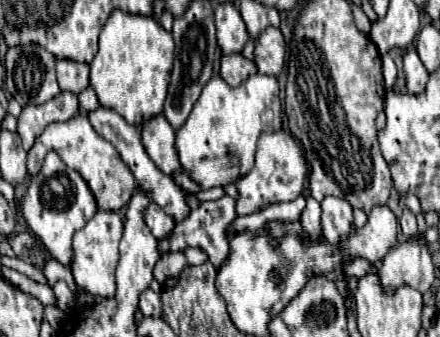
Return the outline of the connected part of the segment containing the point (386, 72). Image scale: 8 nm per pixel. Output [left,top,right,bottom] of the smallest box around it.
[381,53,397,90]

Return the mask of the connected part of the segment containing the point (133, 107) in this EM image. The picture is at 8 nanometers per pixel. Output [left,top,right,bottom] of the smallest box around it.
[91,10,173,126]

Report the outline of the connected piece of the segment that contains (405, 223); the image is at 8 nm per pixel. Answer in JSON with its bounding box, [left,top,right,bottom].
[399,208,417,238]

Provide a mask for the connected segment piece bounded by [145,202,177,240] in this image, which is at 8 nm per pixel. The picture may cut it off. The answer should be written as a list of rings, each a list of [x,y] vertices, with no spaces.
[[[155,202],[149,204],[147,212],[145,212],[145,220],[147,220],[147,226],[151,228],[153,236],[157,240],[161,238],[167,238],[173,234],[173,228],[175,228],[175,218],[171,218],[165,210],[161,210],[159,206],[155,206]]]

